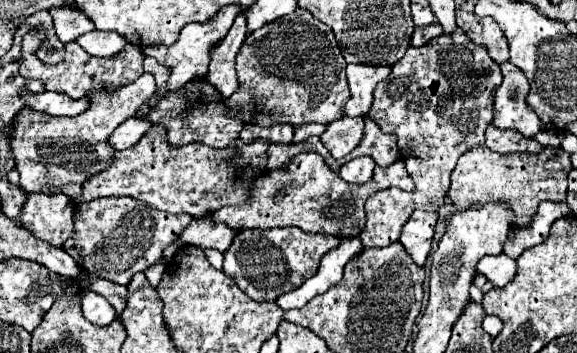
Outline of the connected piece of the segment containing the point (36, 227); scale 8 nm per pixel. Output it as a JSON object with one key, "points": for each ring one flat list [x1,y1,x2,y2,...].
{"points":[[29,193,19,215,19,225,31,231,37,239,61,247,73,233,73,213,69,197,61,193]]}

